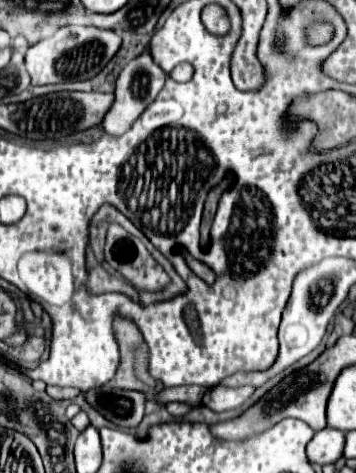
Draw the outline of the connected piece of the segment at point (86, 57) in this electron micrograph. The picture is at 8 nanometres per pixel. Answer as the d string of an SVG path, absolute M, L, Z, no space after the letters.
M68 25L58 29L52 37L38 41L26 53L26 69L32 77L32 85L50 85L62 81L86 81L96 77L106 63L116 55L120 49L120 35L114 31L104 31L98 27L80 27Z

